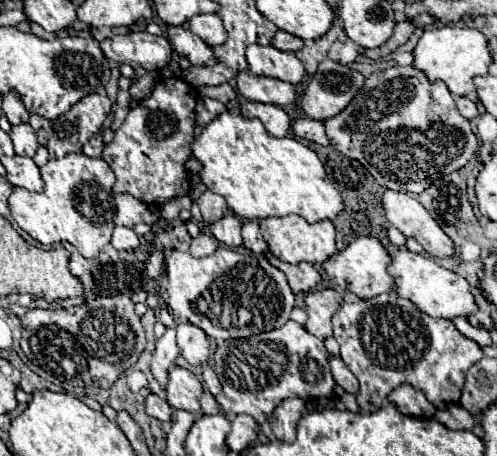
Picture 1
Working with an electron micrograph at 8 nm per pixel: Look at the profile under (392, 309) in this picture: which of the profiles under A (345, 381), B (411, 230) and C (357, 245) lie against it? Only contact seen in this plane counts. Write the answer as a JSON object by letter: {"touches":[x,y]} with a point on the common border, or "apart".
{"A":{"touches":[352,373]},"B":"apart","C":{"touches":[376,295]}}

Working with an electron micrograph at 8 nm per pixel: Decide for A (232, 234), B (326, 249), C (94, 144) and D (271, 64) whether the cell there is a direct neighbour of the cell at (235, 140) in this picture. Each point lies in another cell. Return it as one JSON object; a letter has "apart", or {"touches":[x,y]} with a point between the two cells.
{"A":{"touches":[236,215]},"B":{"touches":[298,215]},"C":"apart","D":"apart"}

